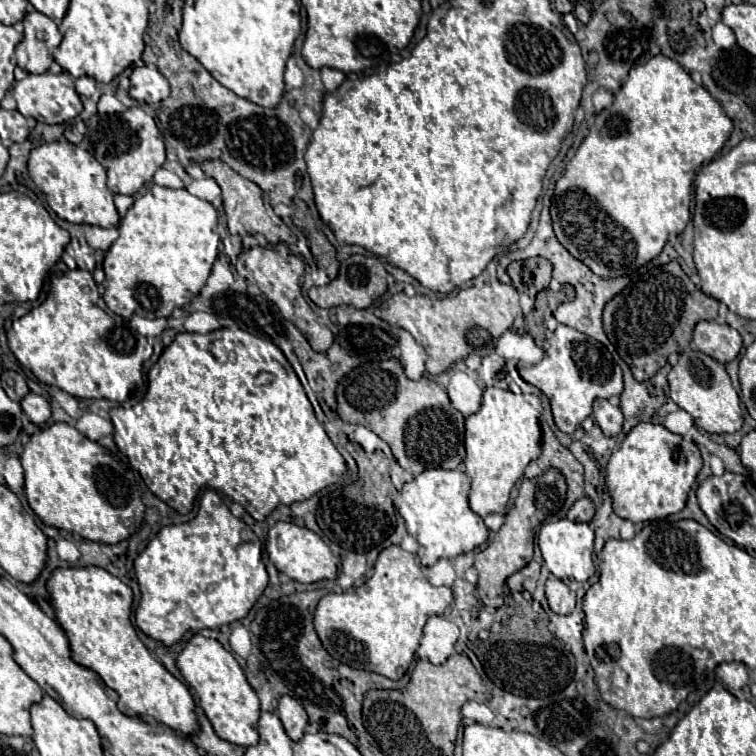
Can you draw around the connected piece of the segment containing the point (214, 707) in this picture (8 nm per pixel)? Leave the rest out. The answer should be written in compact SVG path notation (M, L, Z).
M195 634L185 650L177 656L177 666L185 680L195 688L195 692L201 698L201 706L205 714L209 716L215 732L219 738L239 744L239 746L253 746L259 742L257 734L257 720L261 714L261 704L251 688L251 684L245 678L243 668L235 660L231 652L227 652L217 640L205 638L201 634Z

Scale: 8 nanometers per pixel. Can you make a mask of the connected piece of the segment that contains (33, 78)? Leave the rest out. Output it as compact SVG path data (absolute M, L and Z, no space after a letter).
M67 72L61 74L27 74L21 82L13 88L13 98L17 100L17 110L23 116L33 116L37 122L45 124L61 124L65 120L71 120L83 112L83 104L79 94L75 92L75 80Z

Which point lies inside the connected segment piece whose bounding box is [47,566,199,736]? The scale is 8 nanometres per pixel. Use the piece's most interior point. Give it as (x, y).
(94, 608)

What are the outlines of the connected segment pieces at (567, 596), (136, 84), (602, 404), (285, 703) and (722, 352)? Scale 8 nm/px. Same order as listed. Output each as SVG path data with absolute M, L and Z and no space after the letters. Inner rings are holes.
M555 576L548 578L545 594L549 608L555 614L571 614L575 610L575 592L569 590L559 578L555 578Z
M155 66L135 68L131 72L129 80L131 80L129 94L131 94L131 98L135 98L139 102L155 104L155 102L165 100L171 92L171 88L167 84L167 78Z
M595 400L593 418L605 436L617 436L623 428L623 412L609 400Z
M281 696L279 708L277 708L277 716L281 718L287 736L293 742L299 742L303 738L303 734L305 734L307 724L309 724L305 708L297 700L293 700L291 696Z
M699 322L693 332L693 342L701 352L721 364L735 360L741 352L741 334L729 324Z

